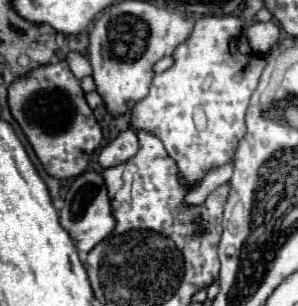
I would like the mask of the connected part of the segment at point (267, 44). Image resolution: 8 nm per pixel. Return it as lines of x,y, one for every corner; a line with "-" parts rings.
255,22
243,30
251,50
259,56
265,56
279,40
279,28
273,22

